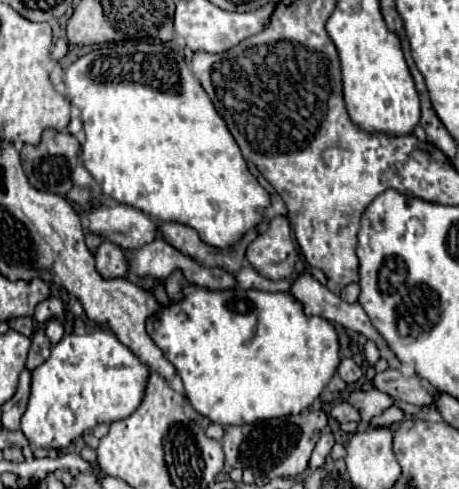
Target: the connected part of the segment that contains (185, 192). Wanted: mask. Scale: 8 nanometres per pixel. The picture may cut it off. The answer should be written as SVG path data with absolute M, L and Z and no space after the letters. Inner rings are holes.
M140 42L140 44L116 44L114 48L98 48L92 50L84 56L80 56L76 62L70 64L70 68L66 70L66 92L68 98L74 106L80 108L82 112L82 122L84 122L84 130L86 130L86 142L84 142L84 150L82 150L82 162L86 166L86 170L94 176L94 180L100 184L100 188L112 196L116 202L120 204L128 204L132 208L142 210L144 214L168 222L180 222L186 226L192 226L200 238L216 248L228 248L232 244L236 244L248 230L252 230L260 220L260 212L264 208L270 206L270 194L258 184L258 180L248 172L246 160L236 144L236 140L232 138L232 134L228 132L224 120L220 120L220 114L216 112L216 108L212 108L212 102L208 100L208 94L204 92L200 80L196 80L196 76L192 76L192 70L188 68L188 64L184 62L184 58L174 52L172 48L168 48L166 44L150 44L150 42Z

